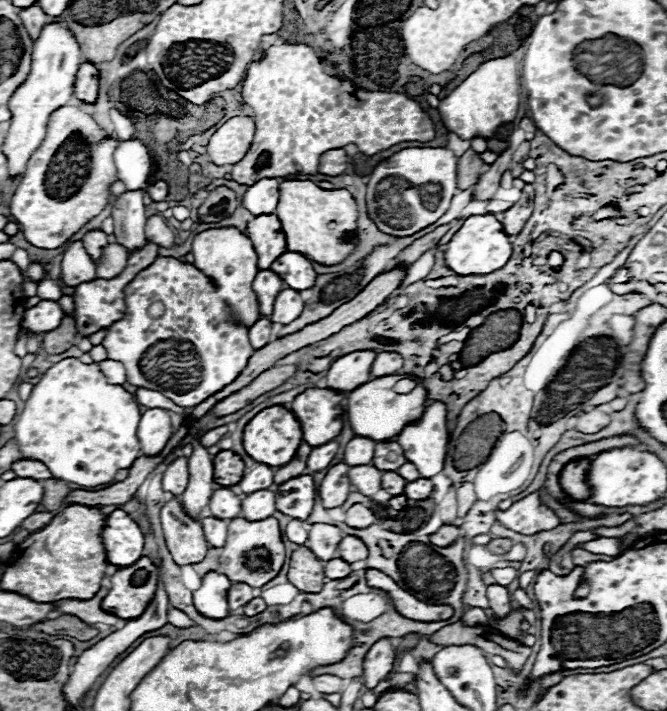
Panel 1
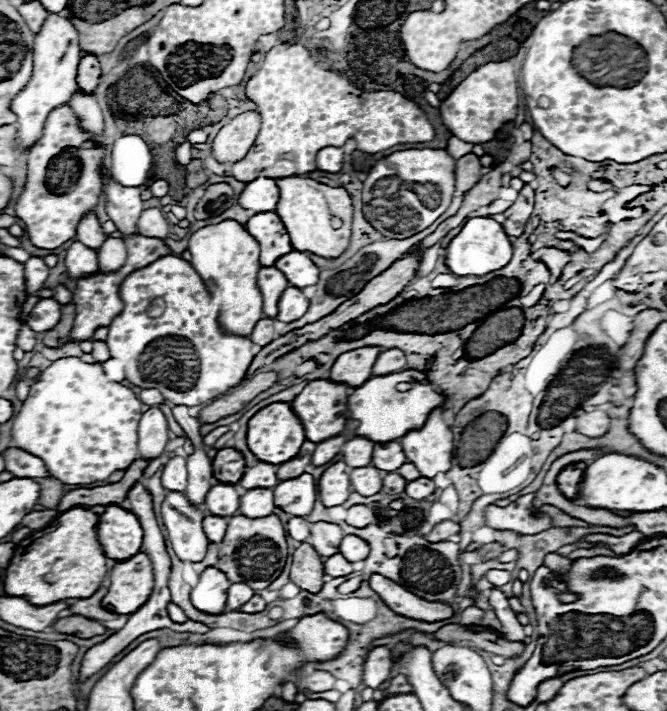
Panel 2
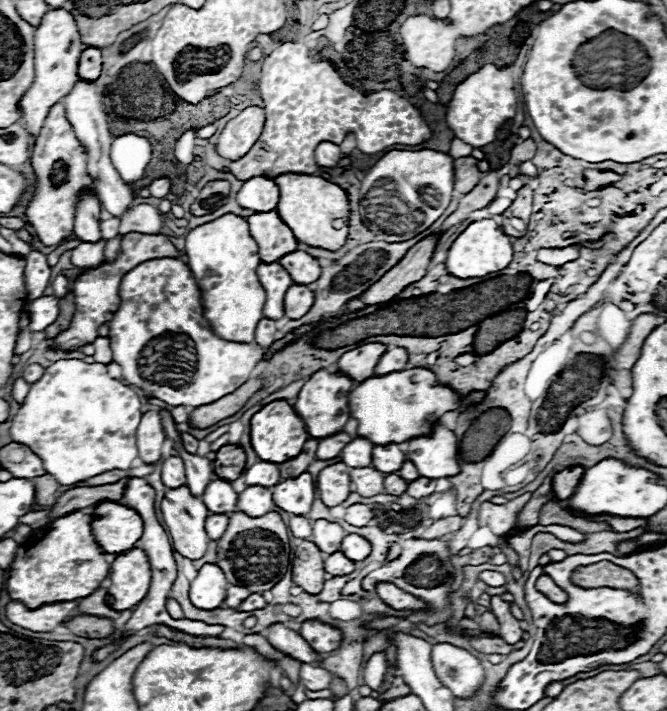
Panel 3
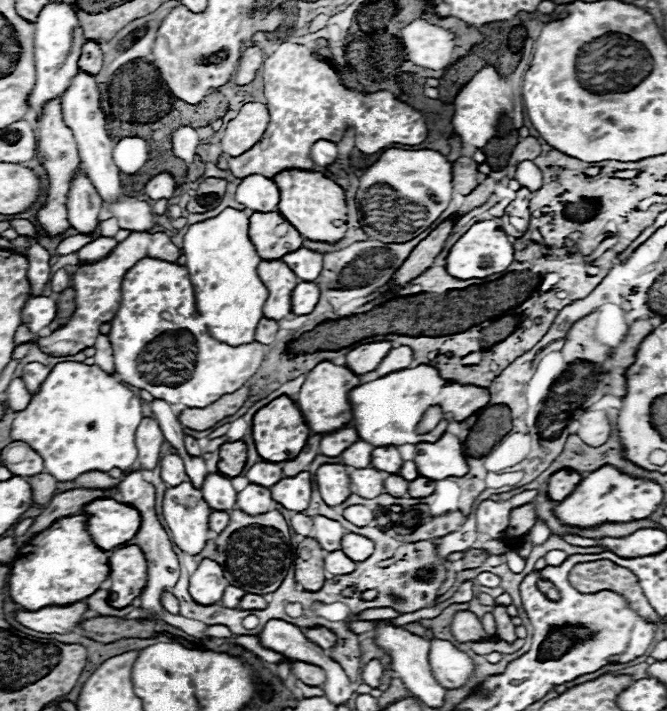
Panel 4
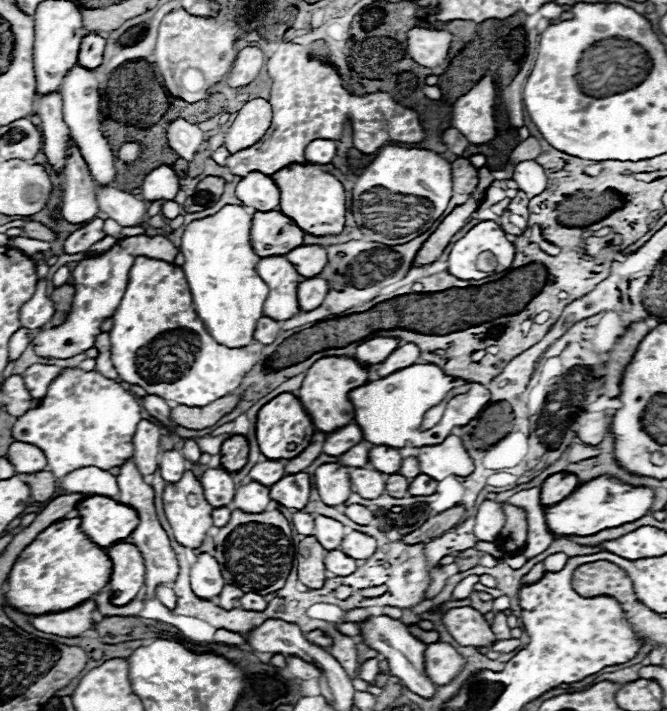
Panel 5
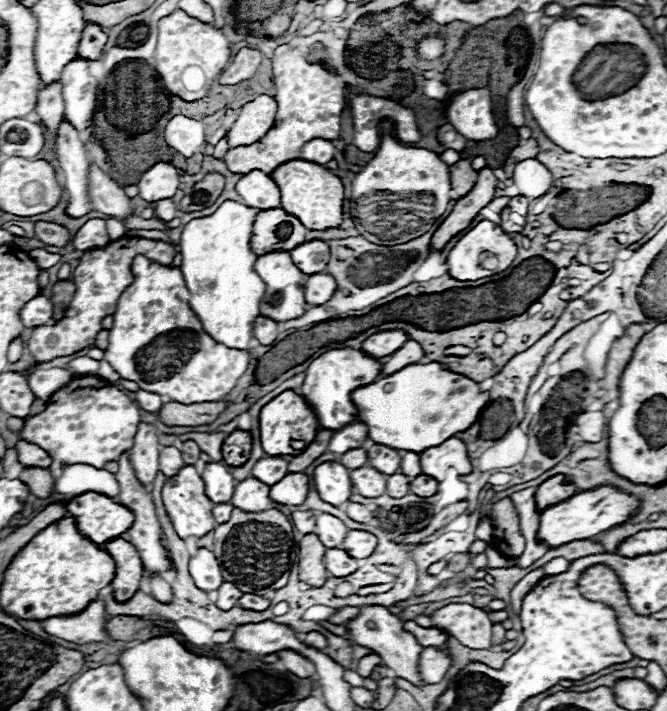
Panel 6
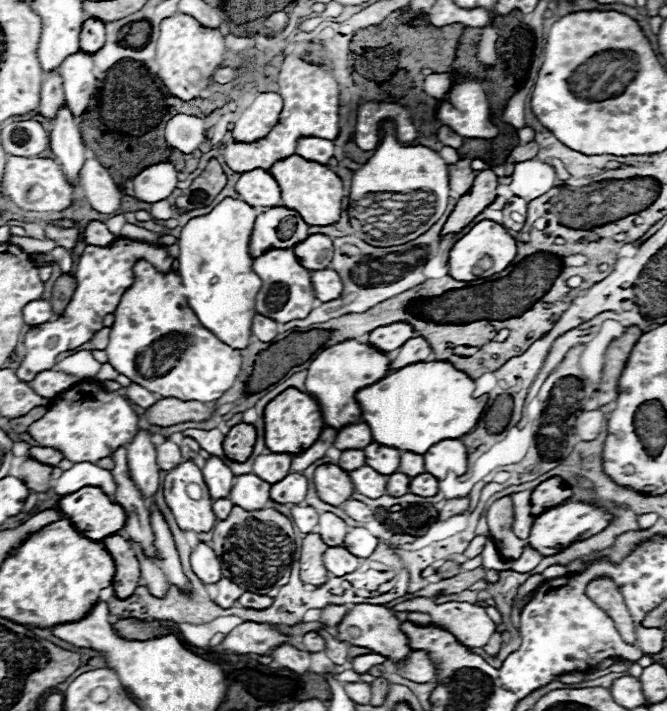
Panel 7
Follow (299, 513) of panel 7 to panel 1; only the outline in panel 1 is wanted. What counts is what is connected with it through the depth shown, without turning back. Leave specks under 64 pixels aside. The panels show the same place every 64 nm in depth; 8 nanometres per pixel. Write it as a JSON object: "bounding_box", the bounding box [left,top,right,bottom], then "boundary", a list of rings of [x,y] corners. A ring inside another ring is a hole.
{"bounding_box":[286,520,310,546],"boundary":[[[292,520],[288,526],[286,526],[286,538],[298,546],[306,544],[308,540],[308,530],[310,530],[310,524],[308,522],[302,522],[302,520]]]}

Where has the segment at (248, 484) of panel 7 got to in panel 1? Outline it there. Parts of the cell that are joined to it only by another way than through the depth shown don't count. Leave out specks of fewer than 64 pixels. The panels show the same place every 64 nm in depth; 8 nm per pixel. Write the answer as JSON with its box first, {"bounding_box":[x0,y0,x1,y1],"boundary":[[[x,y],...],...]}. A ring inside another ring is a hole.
{"bounding_box":[240,490,276,522],"boundary":[[[258,490],[242,500],[240,516],[254,522],[270,518],[276,512],[276,496],[272,490]]]}

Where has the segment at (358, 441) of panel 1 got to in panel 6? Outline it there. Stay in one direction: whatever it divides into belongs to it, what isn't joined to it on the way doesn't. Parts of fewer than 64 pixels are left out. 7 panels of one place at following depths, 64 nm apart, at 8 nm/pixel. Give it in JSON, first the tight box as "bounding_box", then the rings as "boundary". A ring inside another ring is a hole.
{"bounding_box":[335,440,374,468],"boundary":[[[366,440],[366,444],[362,444],[362,448],[352,448],[344,454],[336,454],[335,462],[344,464],[346,468],[362,468],[368,464],[368,456],[366,456],[366,448],[370,448],[370,444],[374,444],[372,440]]]}

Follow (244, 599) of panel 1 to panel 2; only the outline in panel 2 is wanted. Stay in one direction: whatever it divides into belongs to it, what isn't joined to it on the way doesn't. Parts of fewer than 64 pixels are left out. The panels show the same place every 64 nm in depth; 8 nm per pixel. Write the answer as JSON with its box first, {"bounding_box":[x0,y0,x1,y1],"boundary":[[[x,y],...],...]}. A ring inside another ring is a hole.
{"bounding_box":[226,584,254,612],"boundary":[[[232,584],[228,588],[228,600],[226,600],[226,610],[234,612],[238,610],[242,604],[246,604],[246,600],[250,600],[254,596],[254,590],[246,584]]]}

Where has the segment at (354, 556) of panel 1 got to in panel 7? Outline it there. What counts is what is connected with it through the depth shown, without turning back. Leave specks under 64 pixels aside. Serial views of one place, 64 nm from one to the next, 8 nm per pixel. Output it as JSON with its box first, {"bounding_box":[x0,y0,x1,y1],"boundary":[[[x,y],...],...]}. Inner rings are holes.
{"bounding_box":[342,528,378,558],"boundary":[[[350,528],[342,546],[348,552],[354,552],[354,556],[358,556],[358,558],[368,558],[374,552],[374,548],[378,546],[378,538],[372,536],[366,528]]]}

